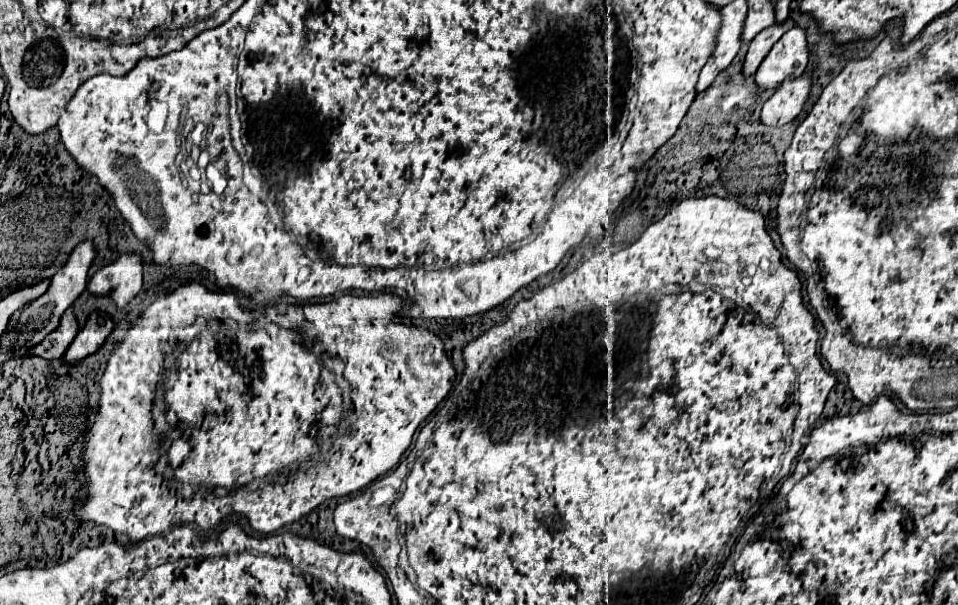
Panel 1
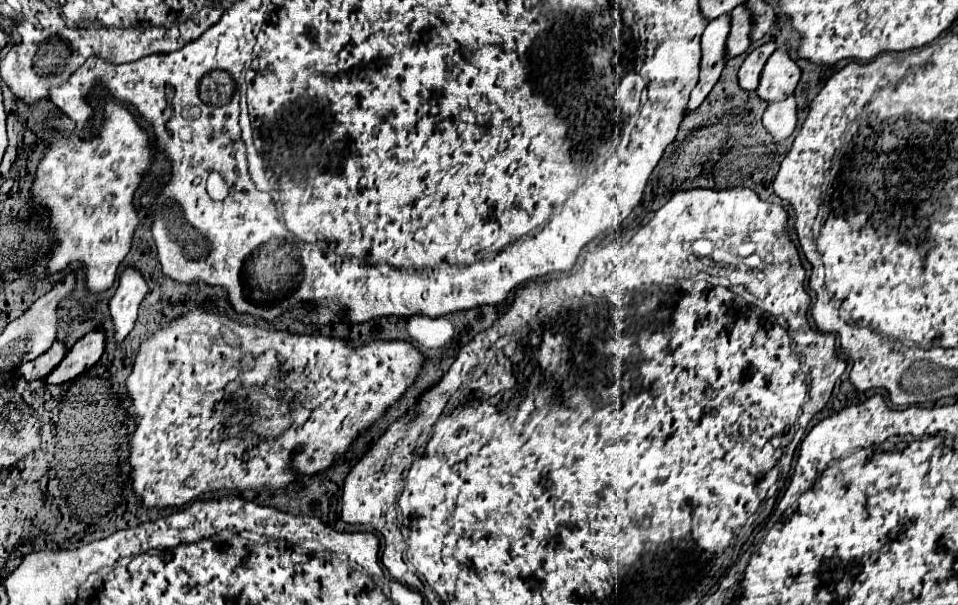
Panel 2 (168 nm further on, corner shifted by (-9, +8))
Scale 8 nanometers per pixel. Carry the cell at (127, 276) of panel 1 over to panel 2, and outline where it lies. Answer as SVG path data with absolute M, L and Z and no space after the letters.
M127 268L121 276L115 296L109 302L117 344L123 342L127 338L127 334L133 330L135 320L137 320L137 310L139 310L139 304L141 304L145 292L147 292L147 284L145 284L143 276L137 270Z

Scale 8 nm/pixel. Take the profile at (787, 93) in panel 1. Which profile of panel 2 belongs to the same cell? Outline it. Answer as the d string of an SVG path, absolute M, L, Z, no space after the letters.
M795 96L777 102L775 106L767 106L763 114L763 126L773 136L773 142L781 142L789 138L797 126L797 104Z

